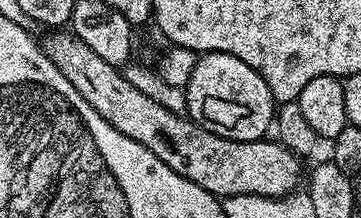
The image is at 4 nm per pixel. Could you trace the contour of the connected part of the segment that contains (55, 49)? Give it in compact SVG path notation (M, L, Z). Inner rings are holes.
M56 32L53 38L43 39L42 49L49 60L78 88L78 92L122 136L130 136L138 144L142 144L166 168L178 172L178 176L186 176L198 188L206 188L206 192L223 200L253 194L267 198L286 198L301 185L301 159L290 153L279 141L259 140L239 142L236 139L223 138L200 126L192 118L183 113L175 114L154 100L144 96L123 78L121 71L115 66L106 64L102 56L98 56L81 38L71 32Z

